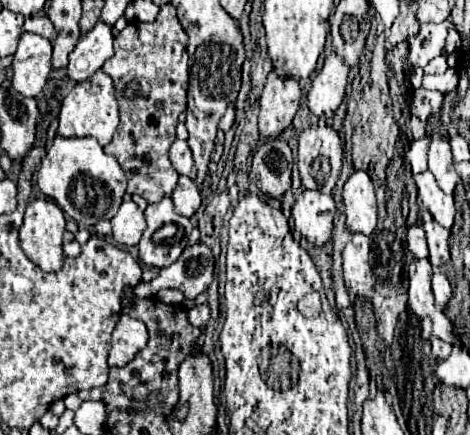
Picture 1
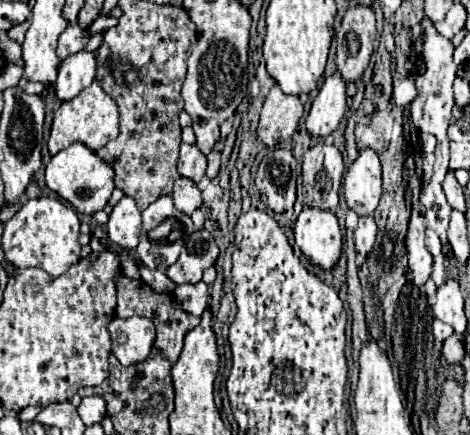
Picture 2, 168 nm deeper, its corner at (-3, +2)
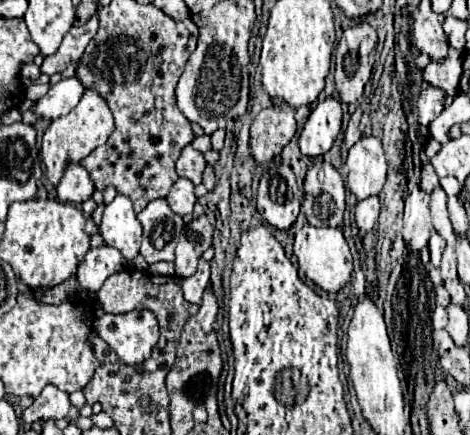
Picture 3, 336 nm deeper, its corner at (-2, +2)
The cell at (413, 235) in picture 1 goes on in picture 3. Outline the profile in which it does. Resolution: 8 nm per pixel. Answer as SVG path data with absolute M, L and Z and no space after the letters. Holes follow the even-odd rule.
M434 232L434 234L432 234L432 238L430 238L428 242L430 253L429 265L431 267L440 267L444 246L446 246L446 240L444 240L440 234L436 234L436 232Z

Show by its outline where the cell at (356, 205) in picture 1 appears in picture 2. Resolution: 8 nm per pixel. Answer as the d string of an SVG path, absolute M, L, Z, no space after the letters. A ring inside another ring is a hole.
M373 150L359 152L359 158L347 170L343 196L357 216L373 216L381 196L381 164Z

